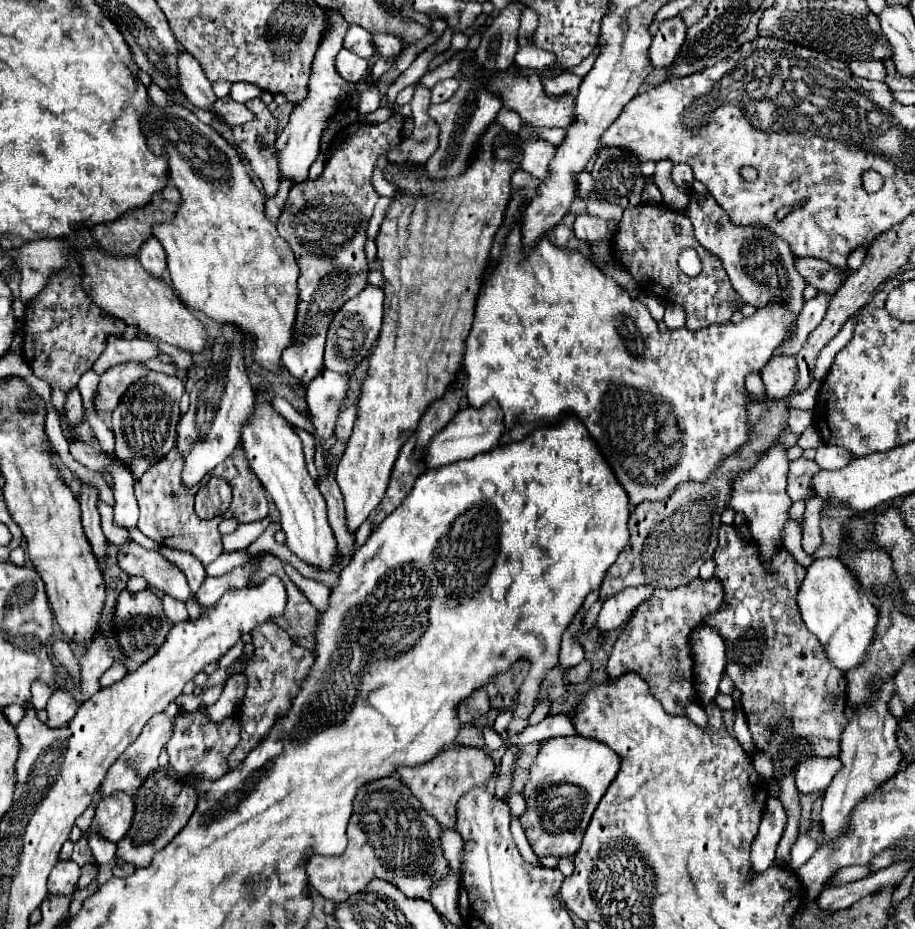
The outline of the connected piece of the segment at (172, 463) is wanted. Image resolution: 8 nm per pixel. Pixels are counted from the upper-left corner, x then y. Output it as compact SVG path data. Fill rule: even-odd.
M172 448L160 462L156 462L136 484L136 498L140 508L140 532L152 538L160 546L176 548L182 552L190 552L202 560L202 564L210 564L222 554L222 534L218 532L220 518L200 520L194 512L194 496L198 486L184 488L180 482L182 472L182 456L176 448Z

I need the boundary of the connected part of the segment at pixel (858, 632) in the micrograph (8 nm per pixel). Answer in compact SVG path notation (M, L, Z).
M824 558L810 564L798 588L796 604L806 628L826 646L828 658L838 670L848 672L850 668L862 664L874 638L878 612L872 606L870 594L862 590L854 574L840 560Z

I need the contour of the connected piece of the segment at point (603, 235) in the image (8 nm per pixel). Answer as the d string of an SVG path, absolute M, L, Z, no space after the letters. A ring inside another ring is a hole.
M582 214L574 222L574 236L578 240L582 240L582 242L594 244L594 242L610 240L612 232L608 230L608 226L606 226L604 220L600 220L596 216L590 216L590 214Z

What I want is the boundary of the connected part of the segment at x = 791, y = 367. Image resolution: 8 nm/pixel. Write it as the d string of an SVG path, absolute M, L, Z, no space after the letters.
M772 356L772 360L762 368L762 380L766 386L768 398L776 400L792 394L798 380L798 366L794 358Z

